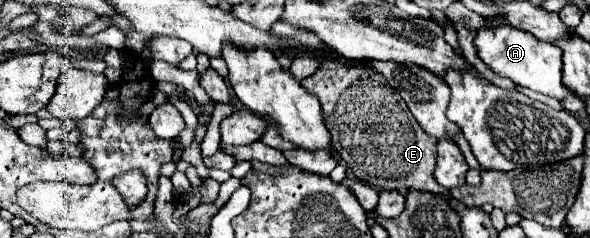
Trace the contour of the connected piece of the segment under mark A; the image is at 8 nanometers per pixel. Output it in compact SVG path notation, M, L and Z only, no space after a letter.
M509 24L503 26L491 26L491 28L479 28L475 34L475 48L479 58L499 76L511 78L515 84L553 96L557 100L563 100L569 90L561 82L561 50L555 44L535 40L529 32L521 32L519 28L511 28Z

